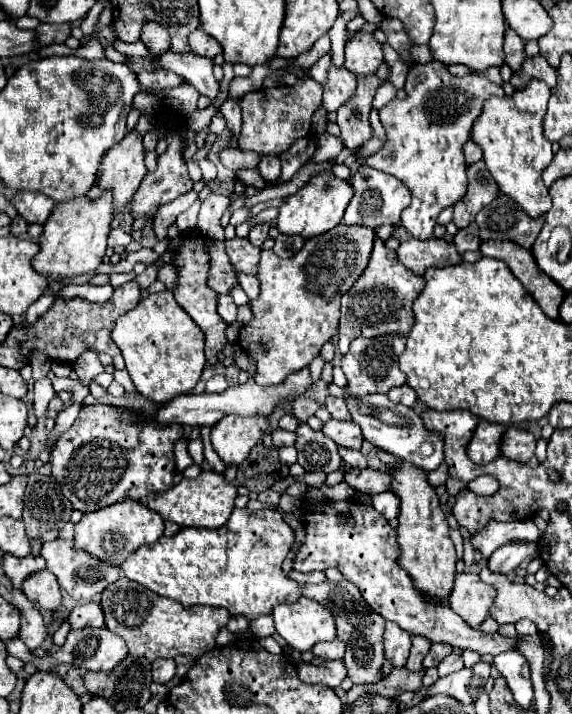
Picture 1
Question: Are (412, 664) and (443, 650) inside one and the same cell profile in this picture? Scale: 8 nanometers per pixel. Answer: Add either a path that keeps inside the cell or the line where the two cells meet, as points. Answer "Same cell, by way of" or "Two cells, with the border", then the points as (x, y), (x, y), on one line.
Two cells, with the border (424, 669), (423, 659), (427, 656), (427, 653), (430, 651), (432, 644)

